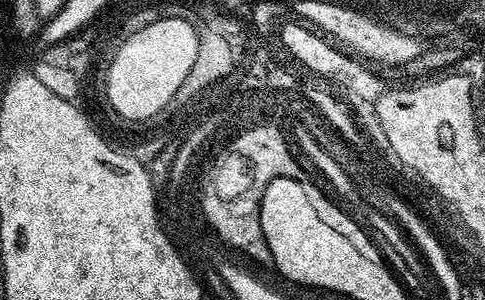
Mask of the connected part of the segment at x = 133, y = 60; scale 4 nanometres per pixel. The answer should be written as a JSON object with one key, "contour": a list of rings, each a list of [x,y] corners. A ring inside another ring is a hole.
{"contour":[[[158,18],[156,22],[135,31],[117,48],[108,67],[110,75],[111,112],[125,117],[128,123],[147,121],[174,97],[182,79],[190,73],[198,55],[197,27],[182,18]]]}

